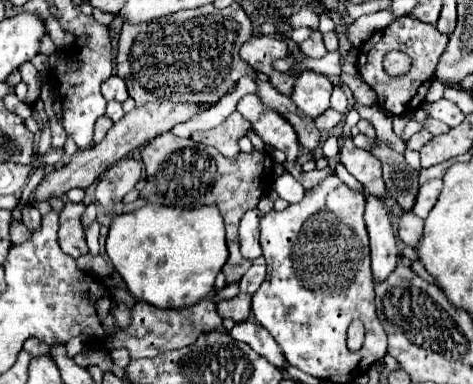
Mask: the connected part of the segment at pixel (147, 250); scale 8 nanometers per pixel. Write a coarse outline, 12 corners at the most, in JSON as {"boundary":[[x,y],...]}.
{"boundary":[[216,207],[114,217],[106,253],[158,309],[204,299],[228,259]]}

